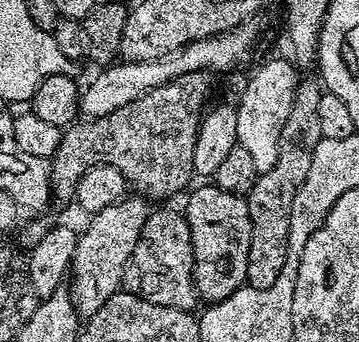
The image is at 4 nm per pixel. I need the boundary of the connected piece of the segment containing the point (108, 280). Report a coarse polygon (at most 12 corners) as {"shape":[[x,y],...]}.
{"shape":[[124,196],[89,215],[70,261],[79,319],[122,290],[152,206]]}

